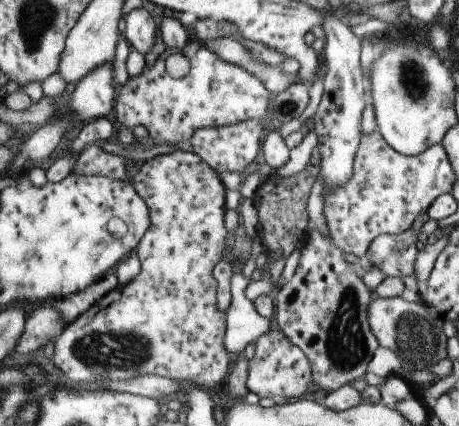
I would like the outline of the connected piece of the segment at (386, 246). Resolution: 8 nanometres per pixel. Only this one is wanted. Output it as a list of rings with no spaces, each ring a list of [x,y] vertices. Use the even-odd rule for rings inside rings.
[[[427,213],[418,215],[410,229],[404,233],[392,235],[380,235],[374,241],[370,241],[366,249],[366,259],[372,267],[384,273],[384,277],[415,276],[417,278],[417,265],[414,261],[416,253],[417,236],[420,227],[428,220]]]

